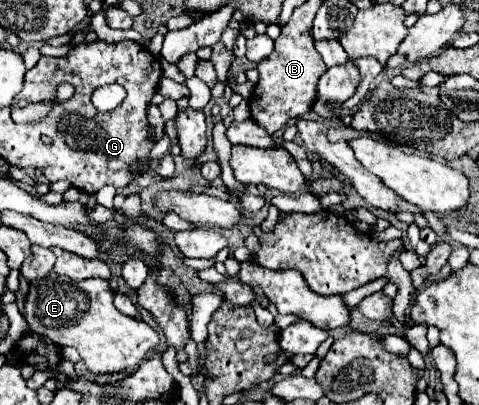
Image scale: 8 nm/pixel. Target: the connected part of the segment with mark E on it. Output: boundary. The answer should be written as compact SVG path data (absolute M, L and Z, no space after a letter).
M51 272L47 278L31 282L25 318L31 332L51 338L57 346L77 348L87 370L97 376L125 370L135 372L143 360L159 354L159 334L143 320L119 312L113 304L113 296L105 280L91 278L71 282Z

